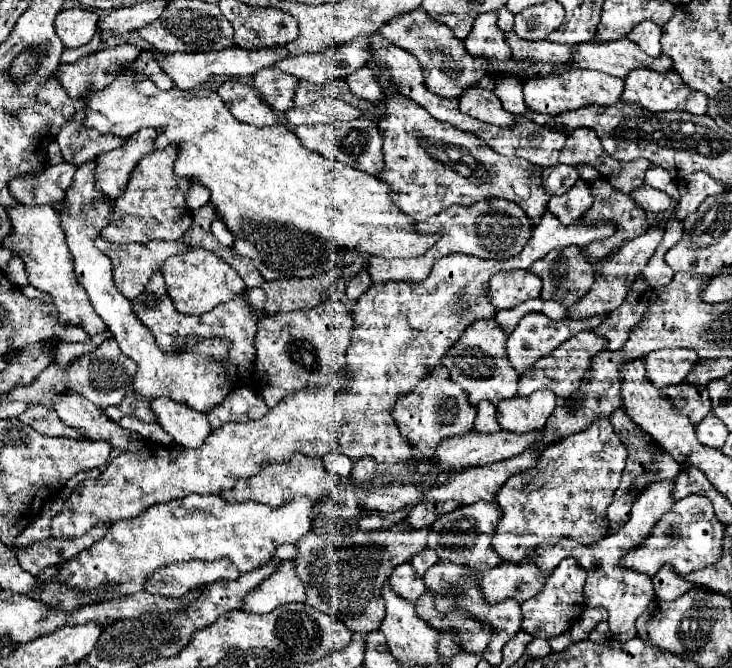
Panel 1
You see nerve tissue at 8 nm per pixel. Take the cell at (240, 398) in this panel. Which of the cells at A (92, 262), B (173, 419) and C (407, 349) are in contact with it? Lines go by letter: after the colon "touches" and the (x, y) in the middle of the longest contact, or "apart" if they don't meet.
A: touches (221, 401)
B: touches (209, 423)
C: touches (241, 422)

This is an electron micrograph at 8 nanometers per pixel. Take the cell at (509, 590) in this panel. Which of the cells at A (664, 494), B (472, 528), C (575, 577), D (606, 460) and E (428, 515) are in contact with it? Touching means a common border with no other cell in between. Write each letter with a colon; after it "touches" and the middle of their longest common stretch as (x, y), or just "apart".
A: touches (537, 565)
B: touches (489, 569)
C: touches (539, 591)
D: touches (514, 562)
E: apart

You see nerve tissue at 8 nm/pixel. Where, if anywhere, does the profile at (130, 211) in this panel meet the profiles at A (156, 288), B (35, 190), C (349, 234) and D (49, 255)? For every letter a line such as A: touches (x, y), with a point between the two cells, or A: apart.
A: apart
B: apart
C: touches (174, 162)
D: apart

